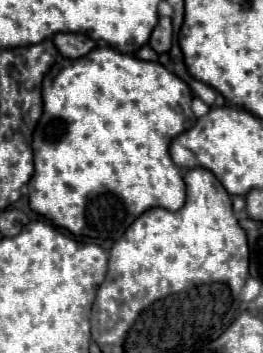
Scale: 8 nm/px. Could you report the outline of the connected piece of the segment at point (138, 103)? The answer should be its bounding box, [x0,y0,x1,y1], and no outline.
[29,45,197,239]

